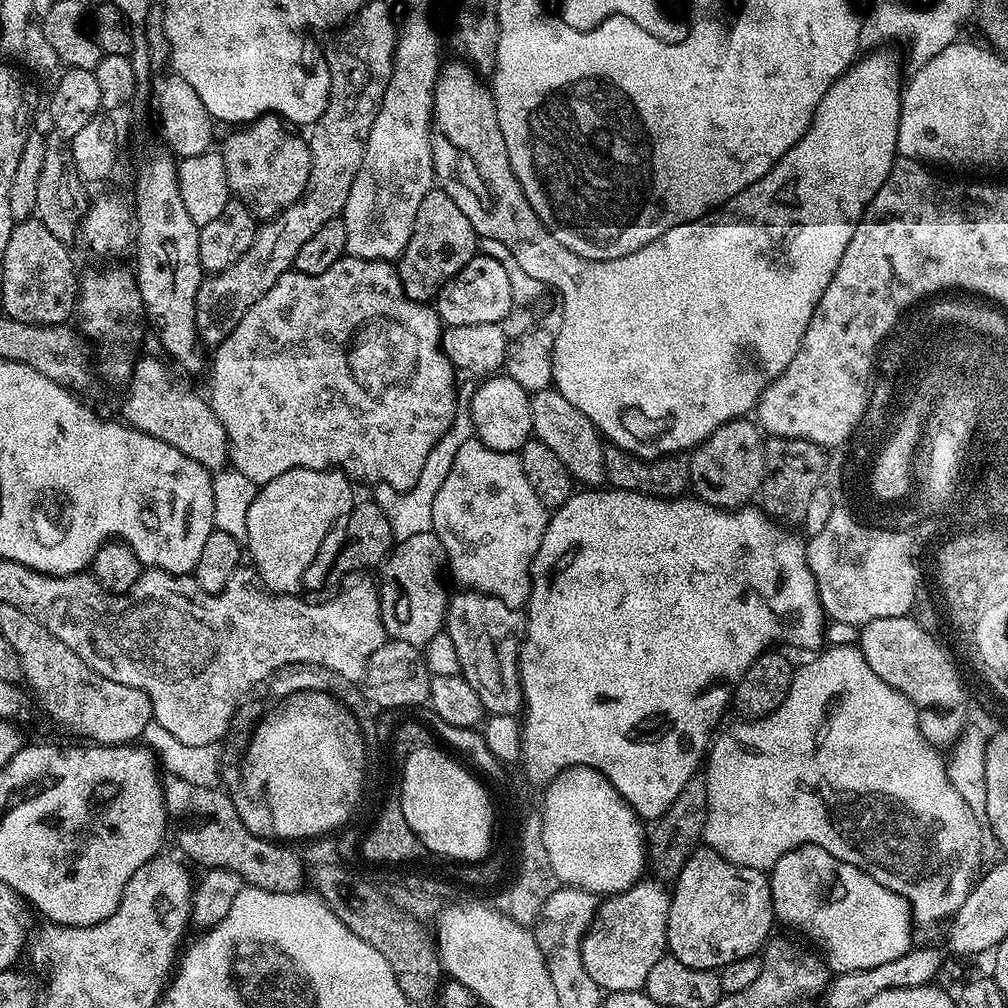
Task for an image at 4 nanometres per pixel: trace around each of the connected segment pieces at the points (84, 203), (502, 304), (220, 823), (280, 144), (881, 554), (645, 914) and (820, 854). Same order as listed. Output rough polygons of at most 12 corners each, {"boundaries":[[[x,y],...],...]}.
{"boundaries":[[[49,131],[35,219],[77,239],[89,189],[69,137]],[[477,254],[443,284],[436,315],[449,328],[504,324],[510,278]],[[166,775],[176,844],[205,869],[295,892],[303,862],[250,834],[227,791]],[[269,114],[219,149],[231,195],[257,218],[307,189],[310,150]],[[836,506],[806,544],[829,621],[898,618],[904,536]],[[641,878],[581,938],[602,990],[643,989],[666,954],[670,892]],[[818,846],[770,870],[775,919],[833,973],[913,947],[908,901]]]}

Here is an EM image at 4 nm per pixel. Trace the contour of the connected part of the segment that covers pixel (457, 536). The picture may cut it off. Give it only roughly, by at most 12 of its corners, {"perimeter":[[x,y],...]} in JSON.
{"perimeter":[[473,438],[434,498],[457,585],[520,610],[549,515]]}

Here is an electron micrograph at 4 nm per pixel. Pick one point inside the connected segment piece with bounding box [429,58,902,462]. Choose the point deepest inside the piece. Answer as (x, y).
(658, 348)

